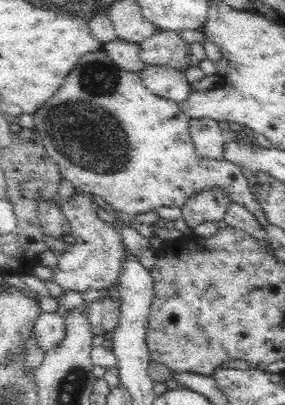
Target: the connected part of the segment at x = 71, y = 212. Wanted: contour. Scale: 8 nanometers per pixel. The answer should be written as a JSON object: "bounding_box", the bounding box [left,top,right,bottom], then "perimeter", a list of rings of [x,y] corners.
{"bounding_box":[51,195,123,293],"perimeter":[[[75,195],[69,199],[62,200],[62,211],[70,222],[70,240],[77,240],[73,246],[73,252],[85,254],[91,262],[85,262],[83,268],[75,270],[52,270],[53,276],[51,281],[57,283],[64,291],[71,290],[81,293],[86,290],[102,290],[109,286],[117,285],[123,262],[123,239],[116,229],[111,229],[106,222],[101,221],[93,208],[98,203],[97,198],[92,195]]]}

